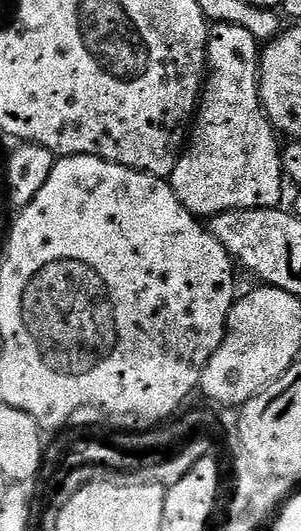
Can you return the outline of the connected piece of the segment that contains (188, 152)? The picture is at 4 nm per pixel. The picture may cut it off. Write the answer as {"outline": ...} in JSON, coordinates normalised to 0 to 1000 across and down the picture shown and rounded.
{"outline":[[[731,45],[698,62],[698,85],[684,96],[691,107],[691,141],[664,202],[651,213],[651,224],[638,234],[638,254],[628,258],[605,296],[591,299],[585,320],[558,333],[565,356],[585,365],[585,373],[598,373],[608,388],[661,411],[724,407],[738,399],[814,399],[824,392],[920,392],[940,382],[934,377],[944,326],[937,322],[930,271],[924,279],[920,260],[927,262],[927,258],[917,254],[917,243],[900,234],[894,218],[884,217],[884,205],[870,202],[870,102],[874,92],[864,89],[860,75],[837,72],[837,64],[824,64],[824,56],[797,56],[797,49]]]}

